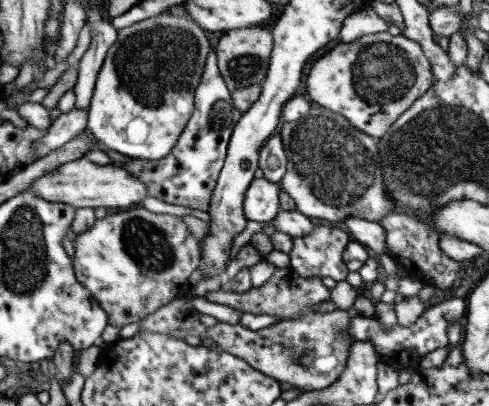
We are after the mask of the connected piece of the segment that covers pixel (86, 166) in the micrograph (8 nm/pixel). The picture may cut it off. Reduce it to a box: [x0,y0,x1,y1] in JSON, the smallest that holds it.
[26,157,148,208]

